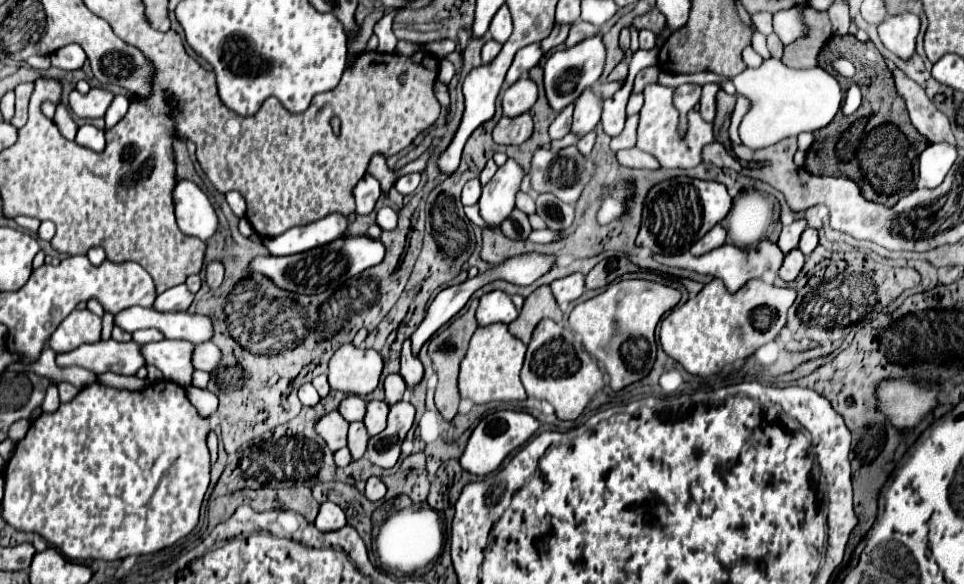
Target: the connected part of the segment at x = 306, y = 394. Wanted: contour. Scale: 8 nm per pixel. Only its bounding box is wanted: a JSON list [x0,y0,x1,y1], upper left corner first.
[299,383,319,405]

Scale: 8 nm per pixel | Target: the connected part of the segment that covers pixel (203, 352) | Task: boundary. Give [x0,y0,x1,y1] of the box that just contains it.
[193,343,221,373]

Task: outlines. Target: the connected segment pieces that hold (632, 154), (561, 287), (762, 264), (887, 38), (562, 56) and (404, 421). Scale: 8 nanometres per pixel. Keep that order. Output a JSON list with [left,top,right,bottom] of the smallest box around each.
[[617,147,659,169],[551,273,585,309],[653,241,783,293],[879,13,919,59],[543,35,605,113],[365,399,415,469]]

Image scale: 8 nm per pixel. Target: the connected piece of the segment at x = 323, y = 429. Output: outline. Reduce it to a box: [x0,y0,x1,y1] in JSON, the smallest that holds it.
[315,411,349,451]

